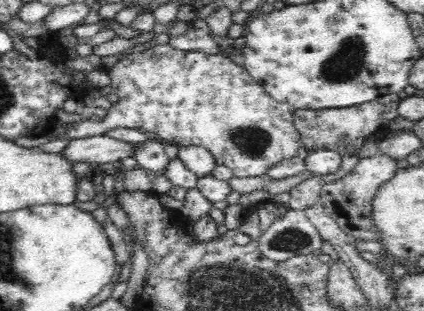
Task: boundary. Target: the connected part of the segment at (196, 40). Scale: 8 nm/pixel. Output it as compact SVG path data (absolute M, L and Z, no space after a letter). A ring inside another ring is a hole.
M205 20L193 21L191 25L194 26L191 31L170 39L168 44L172 45L175 50L184 50L184 52L216 54L223 51L221 45L211 37Z

